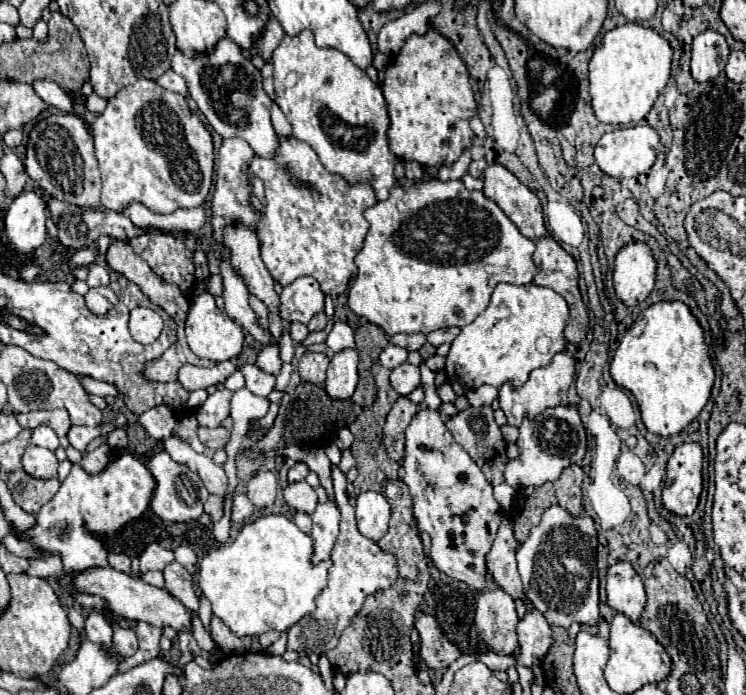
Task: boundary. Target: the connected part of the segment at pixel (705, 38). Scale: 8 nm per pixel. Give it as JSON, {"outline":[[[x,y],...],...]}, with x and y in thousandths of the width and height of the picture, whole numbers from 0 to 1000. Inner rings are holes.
{"outline":[[[945,45],[929,53],[926,68],[926,108],[932,117],[956,117],[975,94],[977,68],[972,53],[961,45]]]}

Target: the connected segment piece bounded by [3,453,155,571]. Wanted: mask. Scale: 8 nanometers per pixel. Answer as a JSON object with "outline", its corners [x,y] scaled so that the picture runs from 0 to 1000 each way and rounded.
{"outline":[[[168,652],[160,660],[154,660],[151,666],[143,669],[143,675],[138,675],[130,683],[117,683],[117,678],[101,666],[95,672],[92,686],[84,692],[79,709],[50,738],[50,755],[44,761],[39,761],[31,773],[23,773],[17,764],[9,767],[9,773],[4,776],[4,784],[25,799],[25,801],[52,801],[55,796],[76,796],[84,804],[84,816],[90,822],[114,822],[122,816],[141,816],[143,810],[143,793],[135,781],[135,776],[130,776],[130,770],[135,767],[154,767],[160,764],[170,750],[186,744],[192,735],[200,729],[200,721],[205,715],[205,704],[208,704],[208,689],[200,681],[200,675],[184,663],[178,655]]]}

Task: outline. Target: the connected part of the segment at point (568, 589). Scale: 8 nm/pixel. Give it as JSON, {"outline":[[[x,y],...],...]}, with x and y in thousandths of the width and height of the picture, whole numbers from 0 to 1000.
{"outline":[[[736,729],[725,753],[693,793],[693,819],[701,836],[704,859],[728,882],[736,899],[763,905],[768,894],[800,899],[803,894],[803,836],[800,836],[800,764],[790,741],[763,741],[755,729]]]}

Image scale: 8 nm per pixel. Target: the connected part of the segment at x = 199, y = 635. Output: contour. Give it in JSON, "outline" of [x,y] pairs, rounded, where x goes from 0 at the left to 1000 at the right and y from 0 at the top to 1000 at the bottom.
{"outline":[[[256,882],[256,911],[259,911],[261,922],[267,925],[267,931],[269,931],[275,940],[280,940],[283,934],[288,934],[288,925],[286,925],[286,919],[283,919],[283,914],[277,911],[277,905],[272,902],[269,891],[267,891],[261,882]]]}

